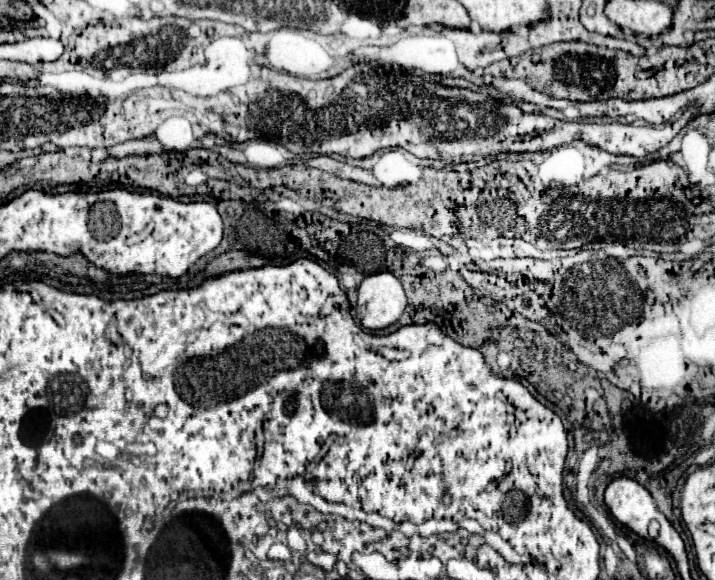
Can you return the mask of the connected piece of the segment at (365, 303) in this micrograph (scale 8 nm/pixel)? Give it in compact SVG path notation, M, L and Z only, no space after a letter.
M376 272L362 280L358 288L356 316L368 330L394 324L406 308L406 294L392 272Z

